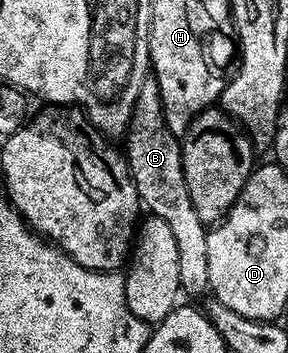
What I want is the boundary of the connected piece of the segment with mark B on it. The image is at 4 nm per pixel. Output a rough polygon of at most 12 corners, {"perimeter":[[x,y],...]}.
{"perimeter":[[144,78],[126,130],[140,204],[178,247],[181,290],[209,292],[208,229],[166,127],[156,78]]}

